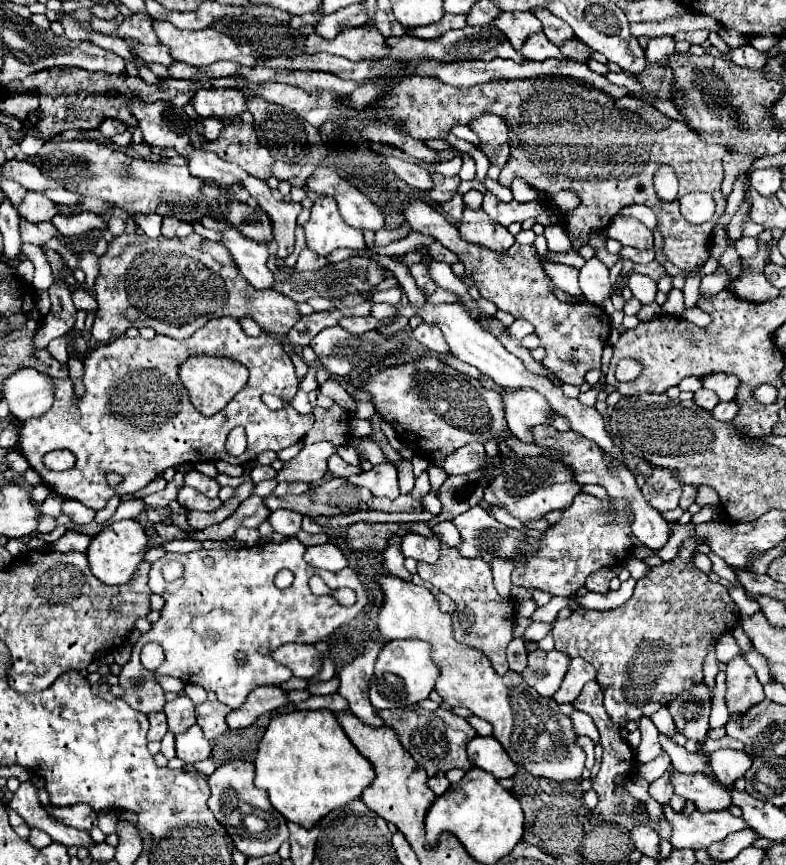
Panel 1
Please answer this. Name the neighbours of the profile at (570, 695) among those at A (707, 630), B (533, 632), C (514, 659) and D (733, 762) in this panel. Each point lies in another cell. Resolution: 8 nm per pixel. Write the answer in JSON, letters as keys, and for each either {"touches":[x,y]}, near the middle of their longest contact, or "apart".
{"A":{"touches":[590,664]},"B":"apart","C":"apart","D":"apart"}

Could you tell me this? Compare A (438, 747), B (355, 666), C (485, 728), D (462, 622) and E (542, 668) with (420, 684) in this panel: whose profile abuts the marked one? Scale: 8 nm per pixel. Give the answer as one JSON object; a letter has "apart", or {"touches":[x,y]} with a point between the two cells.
{"A":{"touches":[397,707]},"B":{"touches":[371,676]},"C":"apart","D":"apart","E":"apart"}

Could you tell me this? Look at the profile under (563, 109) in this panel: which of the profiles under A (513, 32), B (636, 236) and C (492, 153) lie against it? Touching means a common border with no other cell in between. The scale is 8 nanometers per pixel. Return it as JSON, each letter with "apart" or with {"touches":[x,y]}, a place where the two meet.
{"A":"apart","B":{"touches":[610,221]},"C":{"touches":[494,114]}}

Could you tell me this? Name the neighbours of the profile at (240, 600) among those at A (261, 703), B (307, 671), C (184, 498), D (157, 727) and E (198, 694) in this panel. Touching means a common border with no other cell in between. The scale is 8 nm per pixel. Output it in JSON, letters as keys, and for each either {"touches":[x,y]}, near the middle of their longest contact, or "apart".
{"A":{"touches":[253,690]},"B":{"touches":[281,646]},"C":"apart","D":{"touches":[155,712]},"E":{"touches":[198,684]}}

